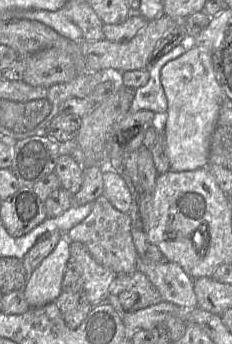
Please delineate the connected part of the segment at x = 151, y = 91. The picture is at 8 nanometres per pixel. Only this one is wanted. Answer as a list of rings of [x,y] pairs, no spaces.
[[[180,44],[149,65],[149,80],[146,85],[135,89],[129,112],[153,111],[159,118],[167,112],[167,98],[161,84],[161,70],[165,64],[183,55],[187,50]]]

